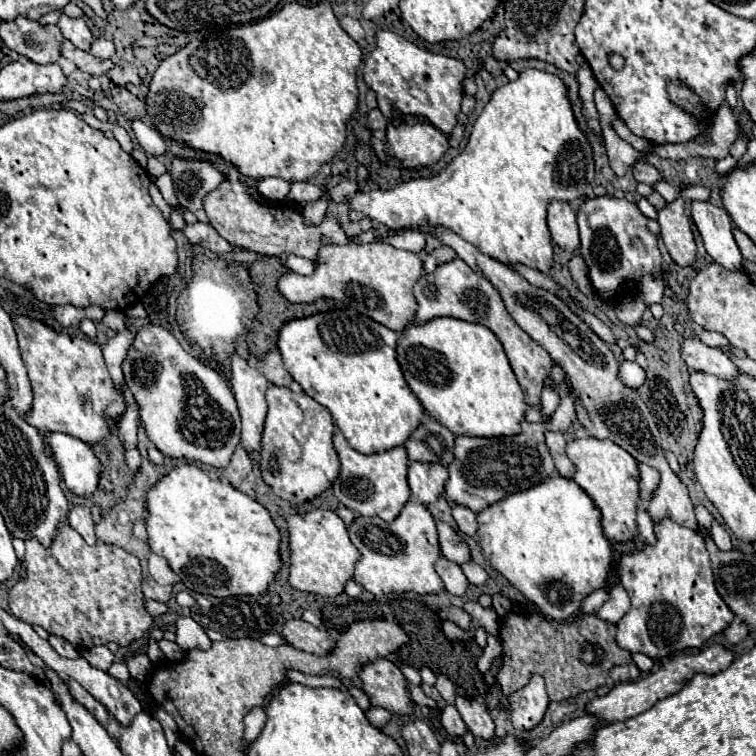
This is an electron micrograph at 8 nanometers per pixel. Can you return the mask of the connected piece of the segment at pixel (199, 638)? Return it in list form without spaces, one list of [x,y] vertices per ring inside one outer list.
[[[179,617],[177,619],[177,633],[175,633],[175,643],[183,649],[209,649],[211,639],[205,635],[203,627],[197,625],[191,617]]]

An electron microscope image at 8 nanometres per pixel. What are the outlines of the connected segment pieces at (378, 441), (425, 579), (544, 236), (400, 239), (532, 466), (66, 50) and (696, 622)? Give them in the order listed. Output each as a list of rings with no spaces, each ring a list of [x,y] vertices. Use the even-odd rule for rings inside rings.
[[[333,309],[285,323],[279,331],[277,347],[281,351],[285,369],[309,397],[329,409],[333,423],[343,431],[349,445],[359,453],[383,453],[403,445],[423,417],[423,407],[417,395],[409,389],[397,363],[397,339],[399,335],[395,331],[367,315],[357,313],[355,309]]]
[[[407,501],[401,515],[393,523],[387,523],[387,521],[377,519],[377,517],[373,517],[373,519],[357,517],[353,521],[353,525],[349,525],[349,537],[355,543],[355,547],[361,551],[361,559],[355,567],[355,581],[361,587],[365,587],[365,591],[369,591],[373,595],[409,593],[409,591],[419,593],[419,595],[427,595],[427,593],[441,593],[445,589],[443,579],[433,569],[435,561],[441,557],[441,547],[439,547],[435,517],[429,513],[429,509],[425,505]]]
[[[527,69],[519,75],[517,81],[511,81],[507,83],[505,87],[497,89],[489,103],[485,105],[483,113],[477,117],[473,129],[471,129],[471,135],[469,135],[469,141],[467,141],[467,147],[465,151],[461,151],[441,173],[433,175],[433,177],[419,177],[419,179],[411,179],[411,181],[405,181],[405,183],[399,183],[397,187],[393,189],[387,189],[387,191],[359,191],[355,193],[351,199],[349,199],[349,205],[361,213],[365,213],[369,219],[373,219],[375,223],[379,225],[385,225],[389,229],[405,229],[405,227],[429,227],[429,229],[435,229],[435,227],[445,227],[445,229],[451,229],[455,231],[459,237],[463,237],[465,241],[473,243],[481,253],[505,263],[505,265],[517,265],[517,263],[525,263],[527,267],[533,267],[533,269],[539,269],[543,273],[549,271],[549,267],[553,265],[553,241],[551,241],[551,233],[547,229],[547,205],[551,201],[573,201],[577,197],[583,197],[585,189],[593,183],[593,155],[591,155],[591,147],[589,147],[589,141],[585,139],[585,135],[579,131],[577,127],[577,121],[573,117],[573,111],[571,111],[571,103],[567,101],[567,87],[563,85],[563,81],[551,73],[543,73],[543,71],[535,71],[535,69]]]
[[[405,229],[405,231],[391,231],[389,235],[381,237],[379,241],[393,245],[395,249],[405,249],[405,251],[413,251],[413,253],[421,253],[425,247],[425,235],[413,229]]]
[[[563,395],[557,411],[541,423],[523,421],[523,431],[511,437],[457,437],[455,439],[455,459],[447,467],[449,481],[445,485],[445,497],[449,503],[465,503],[471,511],[479,513],[485,507],[501,501],[503,497],[525,491],[539,485],[547,477],[555,475],[555,463],[545,445],[547,431],[567,431],[575,417],[573,395]]]
[[[63,41],[63,45],[61,45],[61,55],[67,57],[69,61],[73,61],[81,71],[85,71],[85,73],[89,73],[89,75],[103,75],[103,73],[109,71],[111,65],[113,65],[111,61],[101,61],[101,59],[93,57],[91,53],[77,49],[71,41]]]
[[[671,519],[655,523],[655,533],[657,533],[655,545],[647,545],[641,551],[623,555],[619,563],[621,585],[629,593],[631,611],[617,623],[617,645],[621,649],[627,649],[629,653],[645,653],[651,659],[669,657],[683,649],[699,649],[711,637],[723,633],[733,621],[733,613],[729,611],[725,601],[717,595],[703,537],[693,529],[673,523]]]

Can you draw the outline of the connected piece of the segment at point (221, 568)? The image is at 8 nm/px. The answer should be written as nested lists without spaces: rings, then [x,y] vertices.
[[[195,465],[175,467],[165,475],[153,489],[147,493],[147,533],[149,547],[159,557],[169,561],[169,567],[181,577],[187,589],[211,597],[229,597],[229,595],[263,595],[269,589],[275,573],[281,569],[283,561],[279,557],[281,535],[275,527],[269,511],[241,493],[233,485],[211,479],[205,471]]]

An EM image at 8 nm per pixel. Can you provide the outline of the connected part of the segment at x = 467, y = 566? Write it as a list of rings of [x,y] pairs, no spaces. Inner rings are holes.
[[[469,561],[469,563],[463,563],[461,567],[463,567],[463,573],[465,573],[465,577],[469,579],[469,583],[471,583],[471,585],[477,585],[477,587],[485,585],[485,581],[487,581],[487,577],[489,577],[489,575],[485,573],[485,569],[483,569],[481,565],[477,565],[477,563]]]

